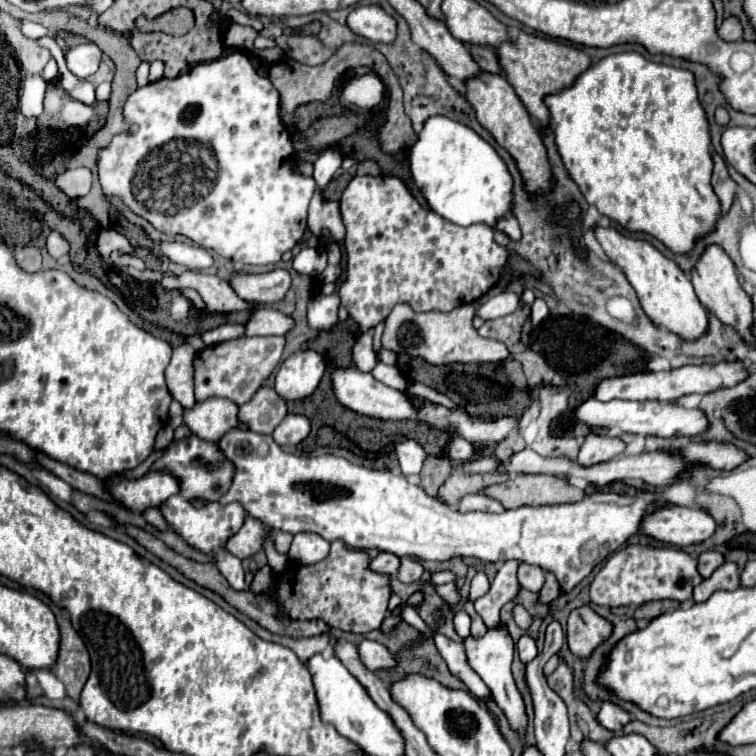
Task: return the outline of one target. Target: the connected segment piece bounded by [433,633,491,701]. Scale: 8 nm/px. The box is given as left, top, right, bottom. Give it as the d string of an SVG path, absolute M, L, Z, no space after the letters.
M435 633L433 639L435 639L435 645L437 645L443 661L447 663L451 675L455 675L457 679L461 679L467 685L469 693L475 695L479 701L489 701L491 699L491 693L489 693L487 685L481 681L481 677L469 667L467 657L465 657L463 643L451 641L443 633Z

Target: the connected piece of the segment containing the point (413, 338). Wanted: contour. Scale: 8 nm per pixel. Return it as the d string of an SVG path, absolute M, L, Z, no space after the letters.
M395 305L385 319L383 347L395 353L407 353L411 357L421 357L431 365L451 365L451 363L501 363L507 359L509 351L503 343L495 339L485 339L473 327L477 307L461 305L451 313L415 313L409 305Z

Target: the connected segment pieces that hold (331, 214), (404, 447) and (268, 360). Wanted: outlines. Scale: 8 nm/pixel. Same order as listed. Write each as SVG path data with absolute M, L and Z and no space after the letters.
M315 191L315 197L311 199L309 205L309 217L307 217L307 229L315 235L321 237L321 229L327 227L331 231L331 237L339 243L345 237L345 225L341 221L339 213L339 203L335 201L325 201L321 197L321 191Z
M417 441L400 442L395 445L395 451L397 451L399 465L405 475L419 475L421 473L421 465L427 457L421 443L417 443Z
M245 337L221 345L209 345L195 357L195 399L225 397L237 405L247 403L281 361L283 345L283 337Z

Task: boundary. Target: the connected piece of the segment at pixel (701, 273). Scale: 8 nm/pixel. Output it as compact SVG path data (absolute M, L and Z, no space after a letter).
M709 245L701 253L697 265L691 269L691 283L695 287L695 293L697 293L699 301L701 301L701 305L707 311L717 315L723 323L737 329L747 343L753 343L753 335L751 335L751 325L753 325L751 299L749 299L749 295L741 287L741 281L735 275L733 261L727 257L727 253L719 245Z

